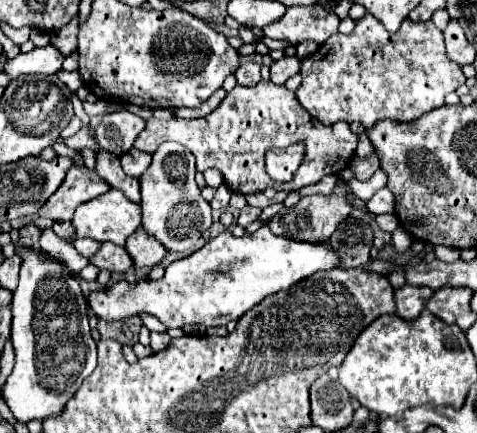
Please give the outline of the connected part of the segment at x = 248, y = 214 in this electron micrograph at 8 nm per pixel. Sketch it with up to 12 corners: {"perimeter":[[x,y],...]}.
{"perimeter":[[246,206],[240,210],[236,224],[246,228],[258,218],[260,208]]}

